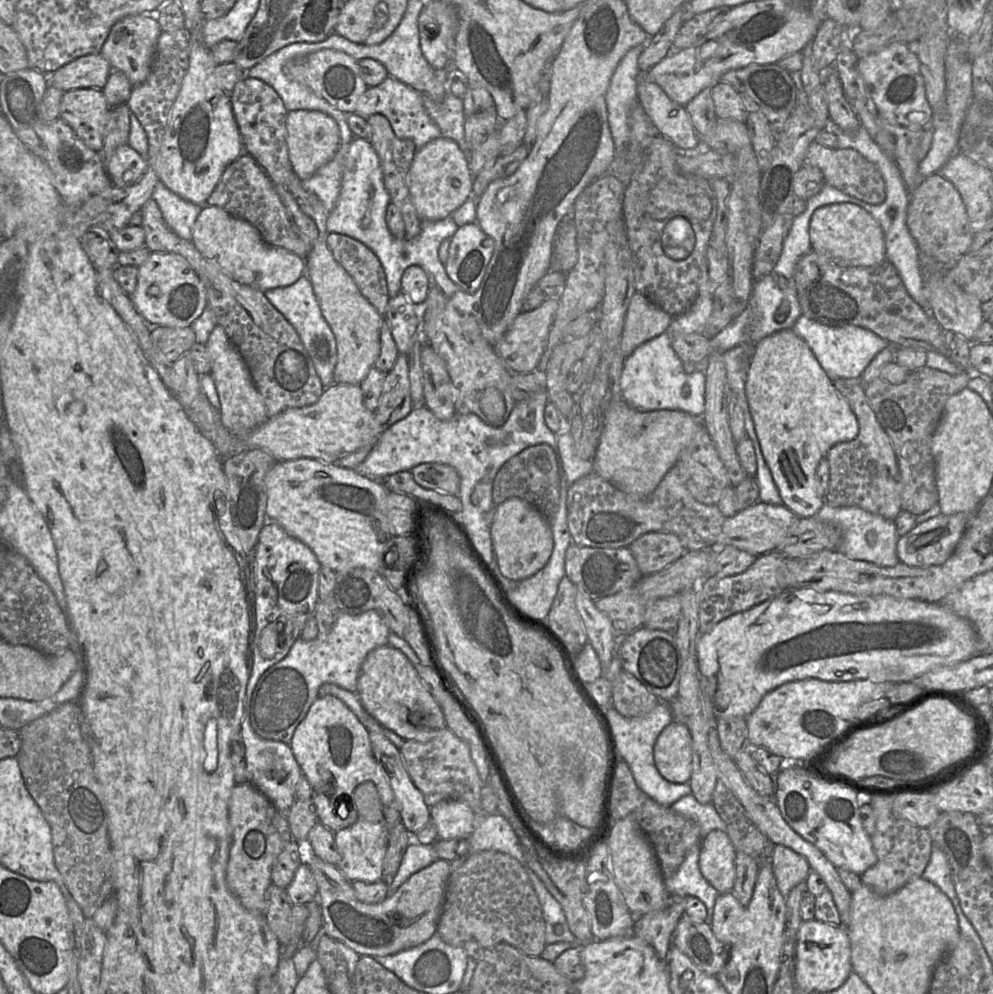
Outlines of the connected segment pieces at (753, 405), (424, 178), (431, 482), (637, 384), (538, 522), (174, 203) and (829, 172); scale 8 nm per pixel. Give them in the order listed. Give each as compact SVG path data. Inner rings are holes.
M792 328L780 330L755 344L745 389L757 438L782 504L790 509L795 517L815 516L824 503L823 497L817 492L817 465L826 457L832 446L857 437L859 425L854 412L835 388L807 343Z
M439 137L419 149L407 174L412 203L421 220L442 220L463 205L473 194L474 176L465 154L452 139Z
M422 463L410 470L414 481L422 488L457 495L460 478L457 471L448 465Z
M669 333L659 336L637 347L624 361L620 379L622 398L640 411L681 410L701 418L705 410L706 377L703 371L686 373L683 362L672 348Z
M511 497L497 506L491 523L491 540L501 574L513 581L531 577L549 561L553 551L553 534L550 520L534 505Z
M157 181L152 194L166 226L180 239L190 241L192 225L201 211L201 206L188 202Z
M814 141L808 148L804 165L819 168L825 184L862 201L882 204L886 199L885 180L879 167L854 149L831 149Z

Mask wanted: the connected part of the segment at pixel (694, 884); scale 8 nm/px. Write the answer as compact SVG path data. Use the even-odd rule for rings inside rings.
M700 842L686 853L675 874L664 880L667 895L694 896L706 907L706 923L710 925L718 891L709 884L699 869Z

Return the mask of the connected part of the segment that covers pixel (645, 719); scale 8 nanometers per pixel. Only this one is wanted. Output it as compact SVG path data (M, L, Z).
M659 701L650 712L637 717L622 716L612 707L605 711L614 735L619 759L627 763L637 786L646 795L662 806L671 807L674 802L683 796L691 794L689 782L681 784L669 782L662 777L655 766L654 743L661 730L673 721L668 703Z

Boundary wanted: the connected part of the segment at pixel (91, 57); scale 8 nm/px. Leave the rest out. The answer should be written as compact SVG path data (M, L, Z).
M88 54L63 65L48 76L48 84L67 92L81 88L102 89L112 68L100 54Z

